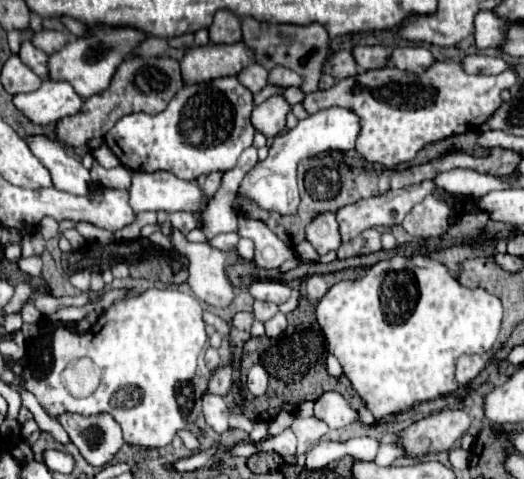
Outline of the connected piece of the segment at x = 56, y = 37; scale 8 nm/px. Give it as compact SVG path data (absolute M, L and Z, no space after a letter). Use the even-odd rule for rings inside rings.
M40 31L40 33L34 33L34 37L32 37L32 43L38 47L38 49L42 49L44 53L48 53L48 55L52 55L52 53L56 53L58 49L62 49L66 43L68 43L68 37L64 35L64 33L60 33L60 31Z

